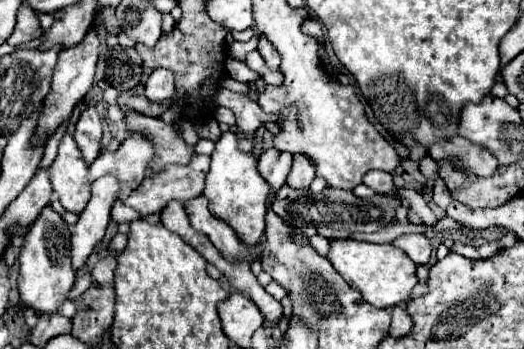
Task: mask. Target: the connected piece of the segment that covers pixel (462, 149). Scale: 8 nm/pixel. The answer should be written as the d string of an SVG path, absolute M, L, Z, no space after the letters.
M456 136L450 142L434 142L428 154L438 162L444 156L456 156L458 168L462 172L474 172L476 176L492 176L492 172L498 168L496 158L492 154L476 144L470 144L468 140Z

